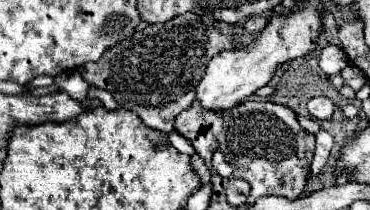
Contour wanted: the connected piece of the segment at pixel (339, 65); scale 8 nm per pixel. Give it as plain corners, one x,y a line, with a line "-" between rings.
328,45
328,47
322,49
322,53
320,53
320,69
322,69
326,75
340,73
346,65
348,65
348,60
338,47

